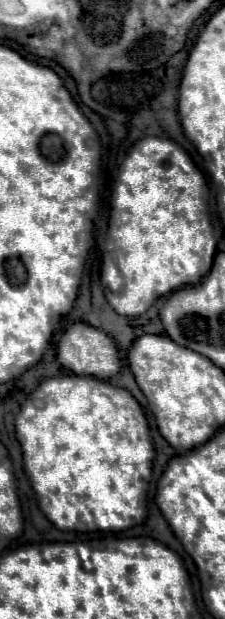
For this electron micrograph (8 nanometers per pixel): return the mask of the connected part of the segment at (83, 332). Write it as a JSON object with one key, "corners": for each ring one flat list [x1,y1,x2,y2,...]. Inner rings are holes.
{"corners":[[76,323,62,335,58,343,58,361,62,363,62,367,74,371,76,375,92,375,98,379,116,377,122,369,120,353,114,339,104,331,94,329,92,325,86,325,86,323]]}

